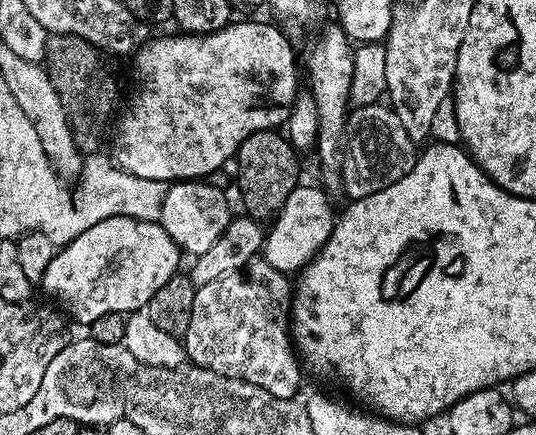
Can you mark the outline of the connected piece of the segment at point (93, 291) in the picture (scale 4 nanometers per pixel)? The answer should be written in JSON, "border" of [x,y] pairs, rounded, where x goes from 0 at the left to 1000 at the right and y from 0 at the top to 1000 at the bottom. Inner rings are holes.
{"border":[[[192,506],[103,579],[78,630],[75,660],[101,680],[131,729],[136,724],[155,749],[166,749],[196,722],[271,713],[282,685],[334,625],[330,605],[338,595],[330,559],[295,508]]]}

